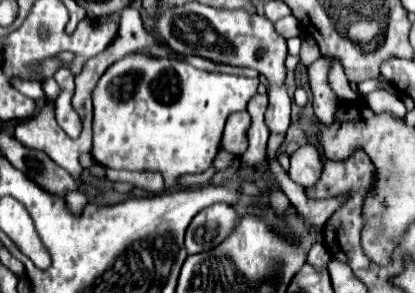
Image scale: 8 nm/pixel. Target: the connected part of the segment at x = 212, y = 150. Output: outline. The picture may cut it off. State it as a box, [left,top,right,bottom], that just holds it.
[92,54,258,188]

